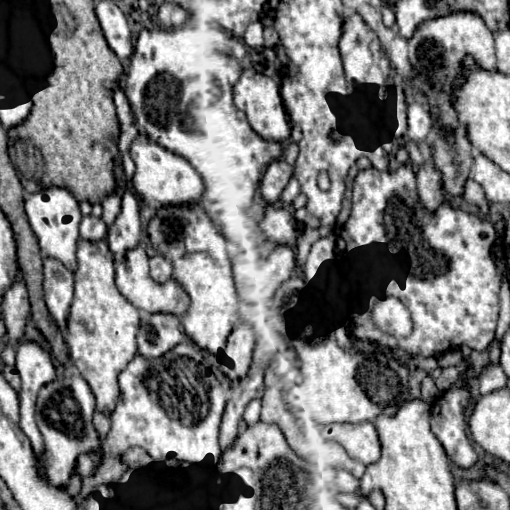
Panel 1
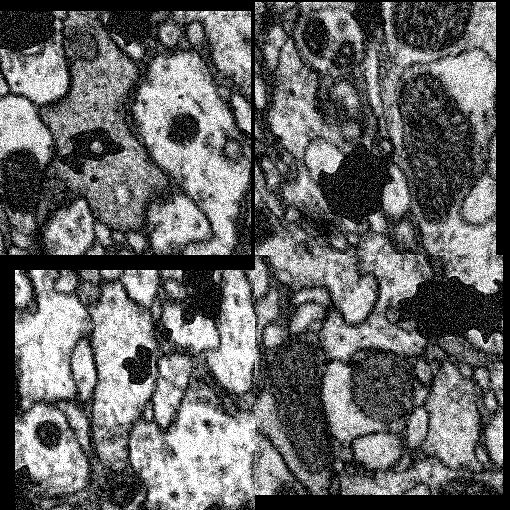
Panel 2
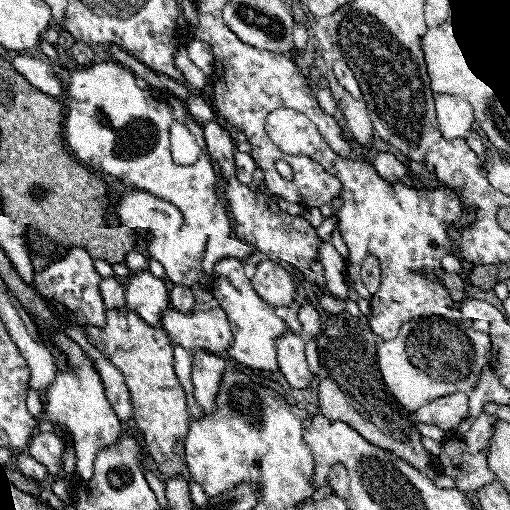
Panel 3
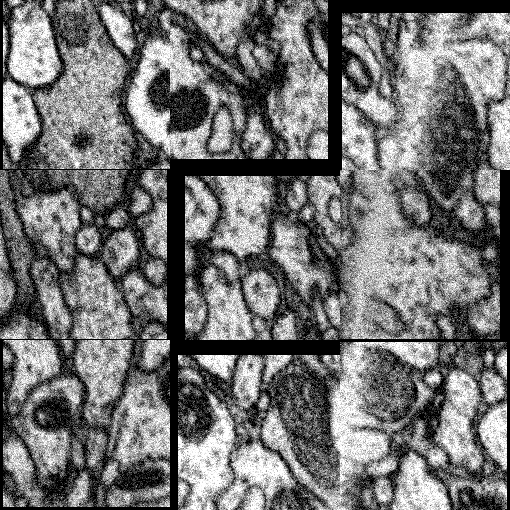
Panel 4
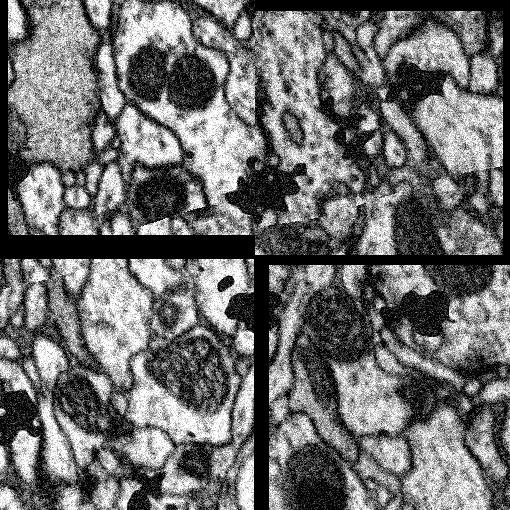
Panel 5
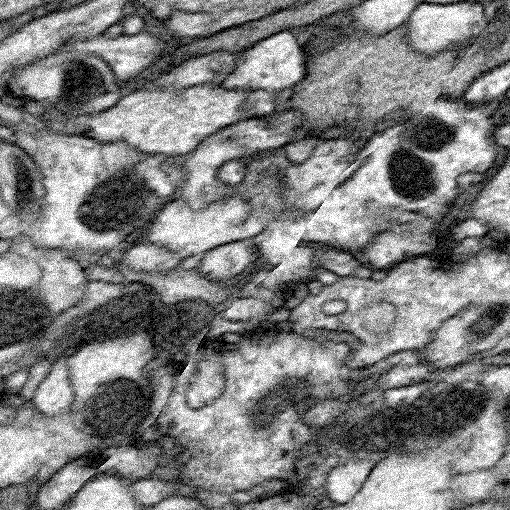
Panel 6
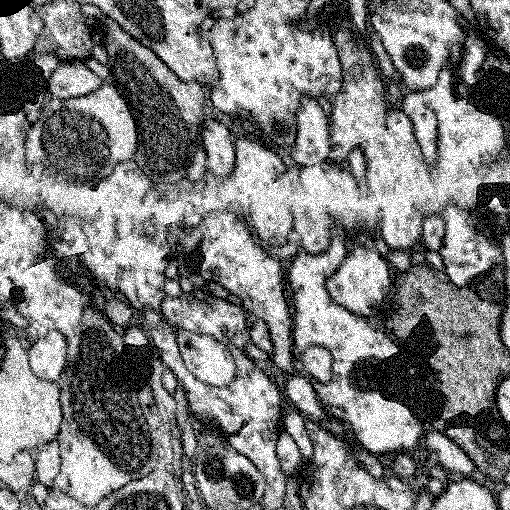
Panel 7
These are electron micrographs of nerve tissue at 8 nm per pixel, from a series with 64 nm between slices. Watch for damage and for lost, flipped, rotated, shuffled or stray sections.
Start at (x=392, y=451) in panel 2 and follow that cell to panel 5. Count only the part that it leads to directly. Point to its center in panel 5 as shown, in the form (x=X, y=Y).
(x=394, y=454)

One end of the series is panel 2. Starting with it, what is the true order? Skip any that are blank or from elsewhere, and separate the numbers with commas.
2, 7, 3, 4, 6, 1, 5

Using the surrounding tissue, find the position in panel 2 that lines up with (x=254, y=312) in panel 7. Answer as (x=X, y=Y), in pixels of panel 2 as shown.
(x=274, y=201)

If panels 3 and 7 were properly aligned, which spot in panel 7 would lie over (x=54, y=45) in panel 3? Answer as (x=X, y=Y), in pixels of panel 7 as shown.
(x=433, y=482)

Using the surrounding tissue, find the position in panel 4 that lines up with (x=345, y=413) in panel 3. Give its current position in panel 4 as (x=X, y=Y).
(x=282, y=452)

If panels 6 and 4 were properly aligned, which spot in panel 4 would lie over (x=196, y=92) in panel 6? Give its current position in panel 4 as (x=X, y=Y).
(x=71, y=297)

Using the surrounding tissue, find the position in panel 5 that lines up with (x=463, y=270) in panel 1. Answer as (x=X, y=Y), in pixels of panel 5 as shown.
(x=498, y=285)

